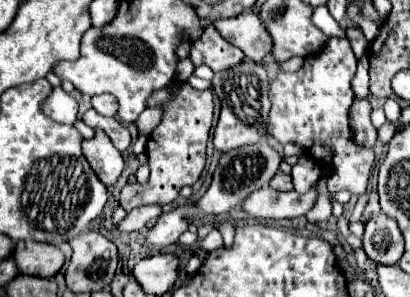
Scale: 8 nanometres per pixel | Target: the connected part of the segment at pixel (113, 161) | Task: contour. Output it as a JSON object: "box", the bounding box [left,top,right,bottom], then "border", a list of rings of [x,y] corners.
{"box":[82,129,124,187],"border":[[[94,129],[96,135],[92,139],[84,139],[82,141],[82,153],[88,159],[90,167],[96,171],[96,175],[100,177],[100,181],[110,187],[118,181],[122,169],[124,169],[124,161],[120,151],[116,151],[114,143],[104,135],[104,131]]]}

